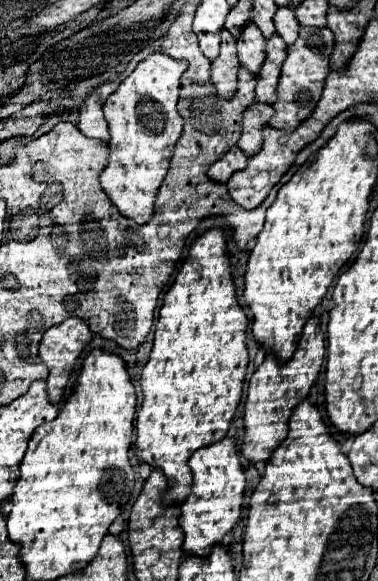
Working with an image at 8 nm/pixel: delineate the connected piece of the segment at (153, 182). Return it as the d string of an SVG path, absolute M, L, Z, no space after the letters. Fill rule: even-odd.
M153 52L117 86L103 106L109 124L109 160L99 182L117 210L137 224L149 222L155 194L167 174L171 150L181 136L183 118L177 112L179 78L187 70L187 60L171 58L165 52Z

